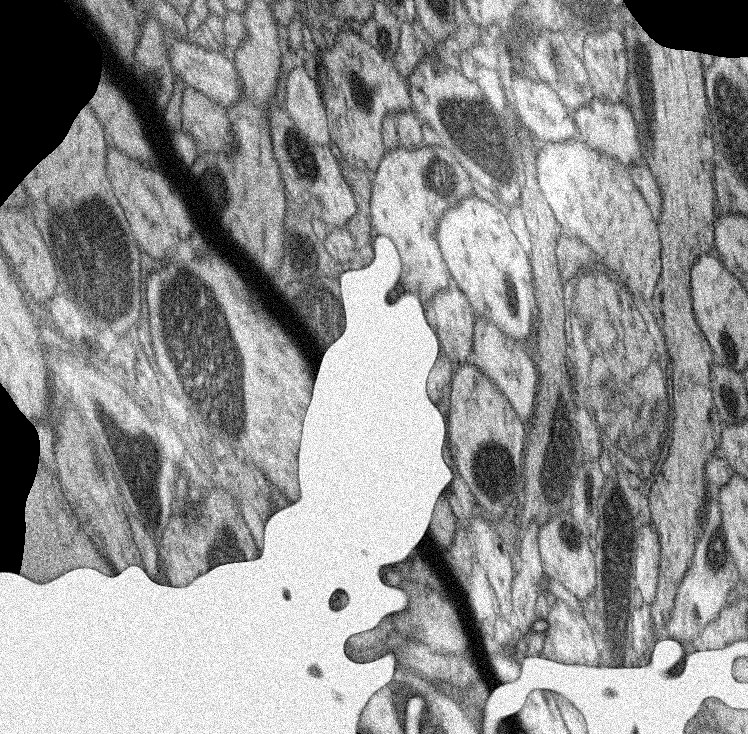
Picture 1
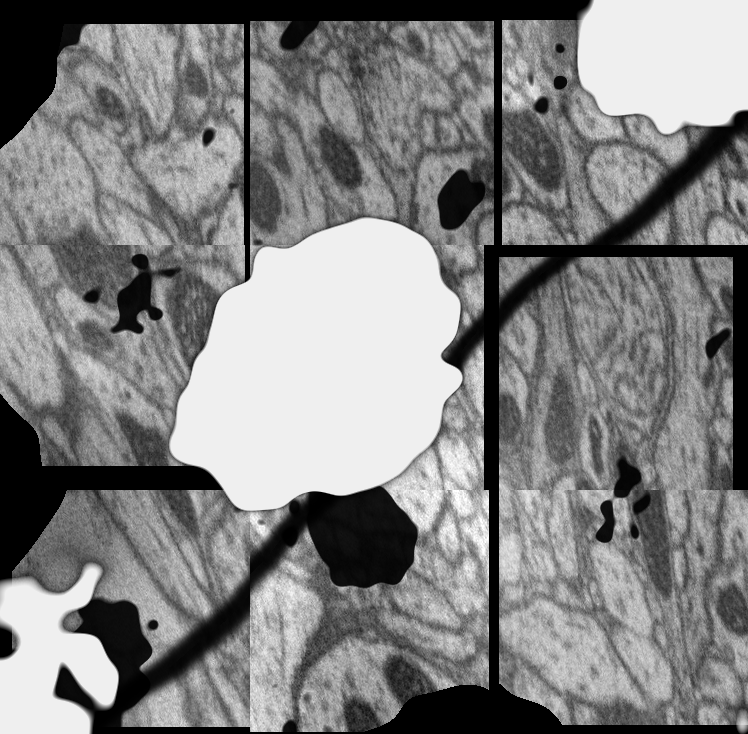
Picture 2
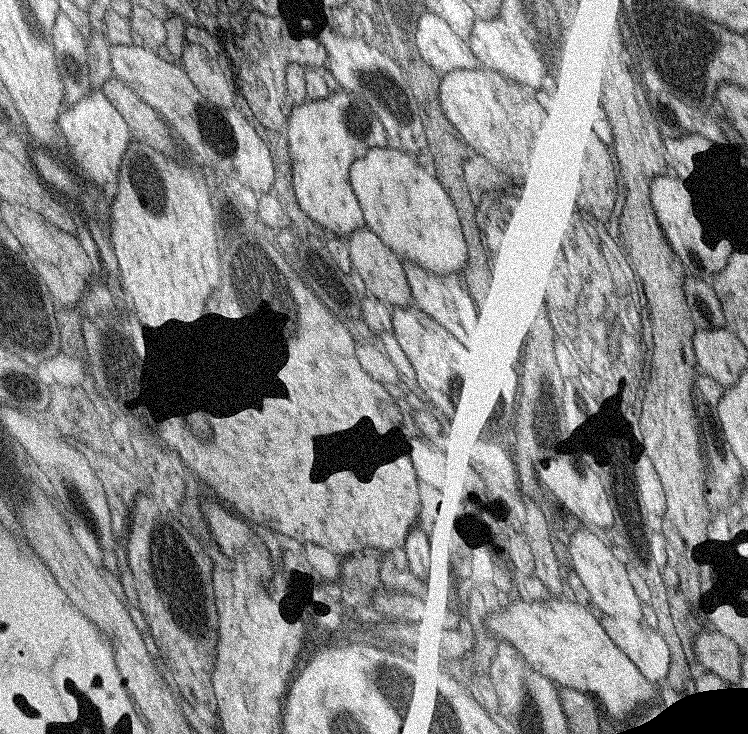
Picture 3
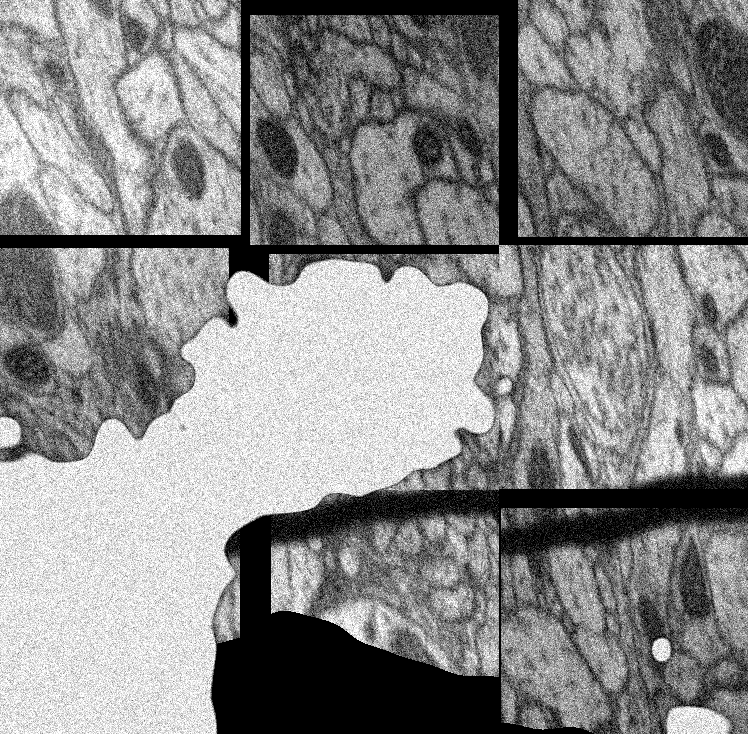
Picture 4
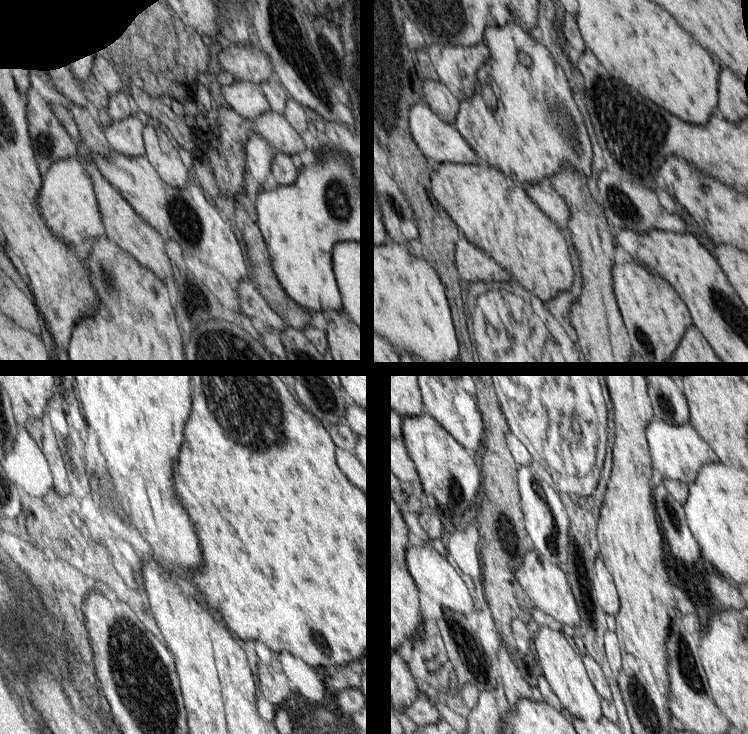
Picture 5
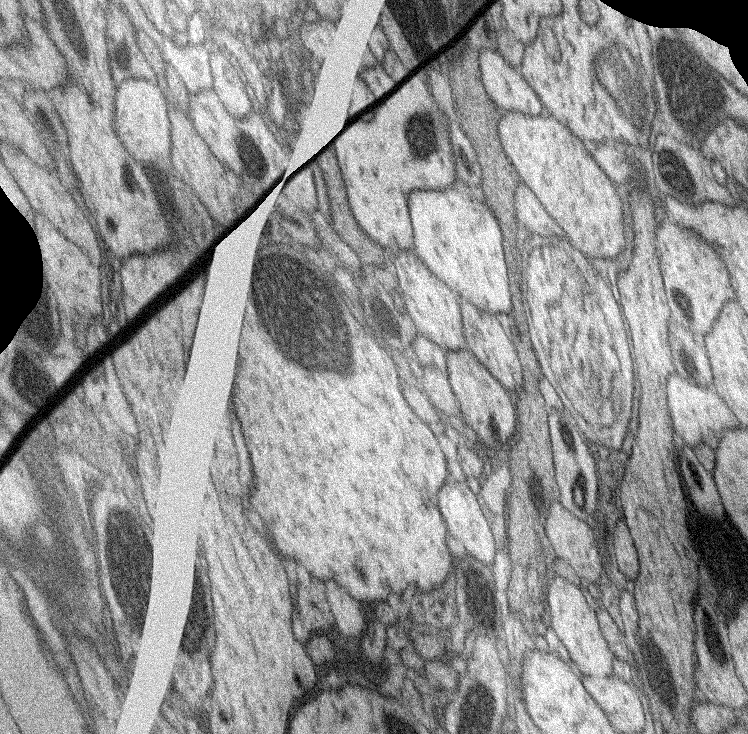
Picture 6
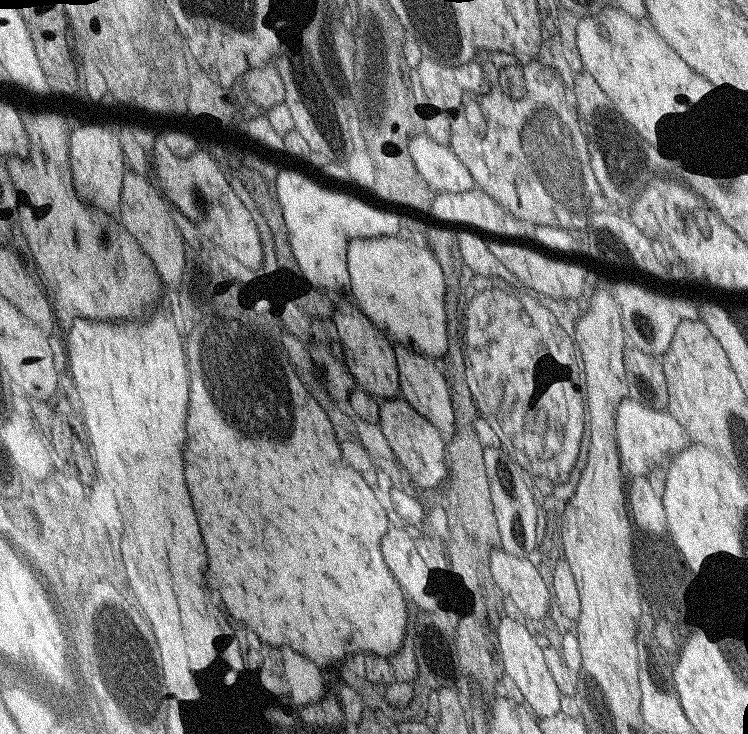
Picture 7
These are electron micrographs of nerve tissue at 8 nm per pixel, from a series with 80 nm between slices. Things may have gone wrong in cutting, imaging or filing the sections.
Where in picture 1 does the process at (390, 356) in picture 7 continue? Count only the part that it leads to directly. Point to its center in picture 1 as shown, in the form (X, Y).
(456, 318)

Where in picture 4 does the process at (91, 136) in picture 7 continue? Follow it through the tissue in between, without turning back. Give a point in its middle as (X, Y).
(151, 93)

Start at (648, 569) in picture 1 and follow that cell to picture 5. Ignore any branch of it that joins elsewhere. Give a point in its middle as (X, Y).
(603, 591)

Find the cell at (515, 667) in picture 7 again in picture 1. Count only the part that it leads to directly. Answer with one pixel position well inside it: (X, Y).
(577, 657)

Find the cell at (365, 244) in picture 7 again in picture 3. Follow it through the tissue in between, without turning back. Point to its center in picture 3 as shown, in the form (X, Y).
(413, 213)

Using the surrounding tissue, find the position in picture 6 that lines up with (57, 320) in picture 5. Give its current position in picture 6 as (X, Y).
(119, 252)

